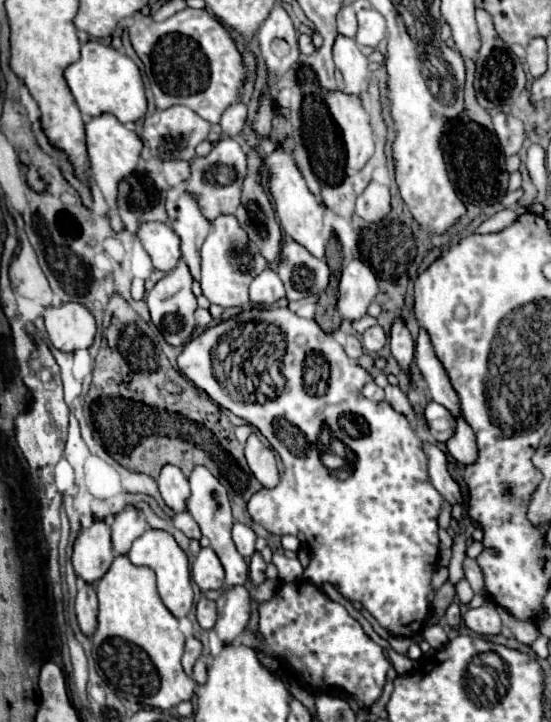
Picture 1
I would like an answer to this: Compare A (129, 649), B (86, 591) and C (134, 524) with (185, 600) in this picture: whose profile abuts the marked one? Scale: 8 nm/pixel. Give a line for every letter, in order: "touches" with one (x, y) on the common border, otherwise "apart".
A: touches (155, 584)
B: apart
C: touches (135, 539)

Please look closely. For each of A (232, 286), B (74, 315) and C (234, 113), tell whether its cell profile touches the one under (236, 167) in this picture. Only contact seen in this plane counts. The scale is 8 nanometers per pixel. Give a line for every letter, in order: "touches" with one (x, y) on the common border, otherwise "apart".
A: touches (222, 213)
B: apart
C: touches (229, 136)

